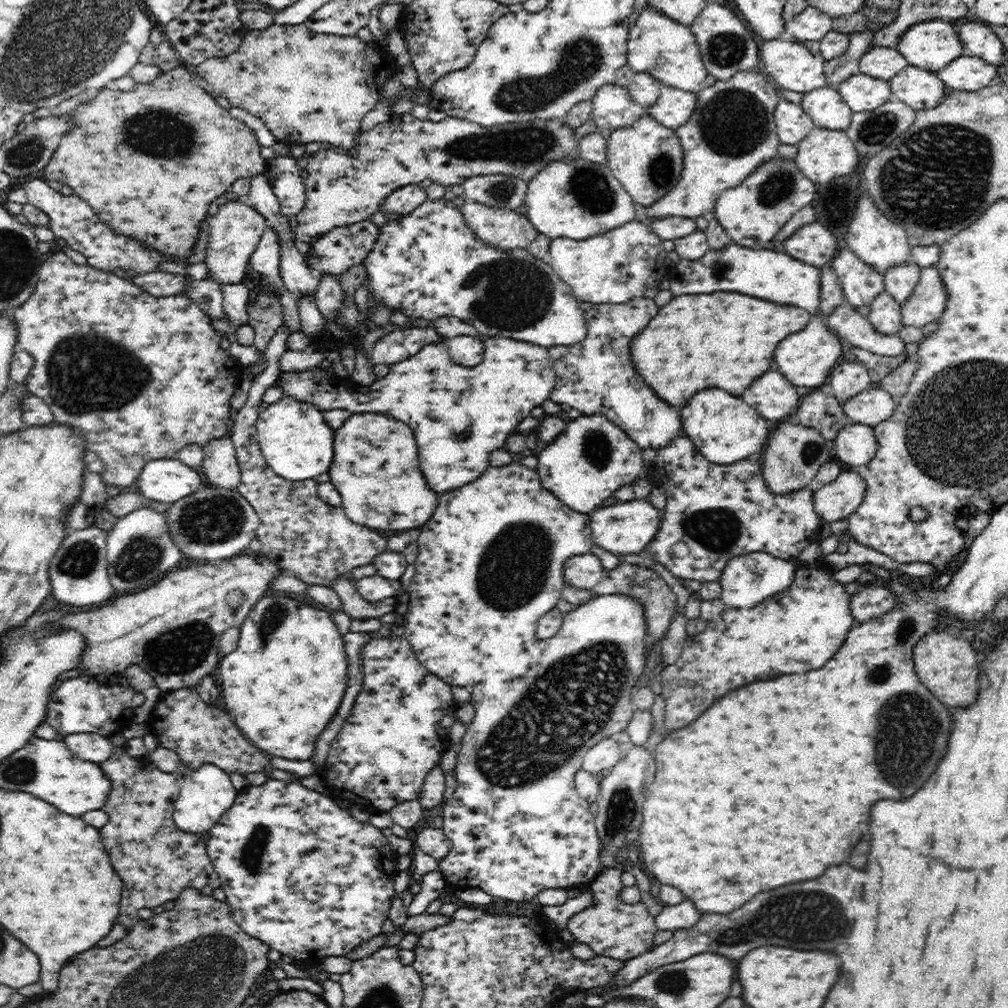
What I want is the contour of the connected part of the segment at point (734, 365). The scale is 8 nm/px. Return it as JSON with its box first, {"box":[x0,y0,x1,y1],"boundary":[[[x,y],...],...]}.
{"box":[631,292,812,406],"boundary":[[[738,292],[675,296],[668,304],[659,307],[658,314],[650,320],[648,326],[634,337],[631,344],[633,363],[645,383],[672,406],[686,404],[698,390],[704,388],[722,388],[734,396],[742,396],[742,392],[754,382],[752,378],[758,378],[770,370],[776,344],[788,334],[806,328],[811,318],[812,314],[803,308],[780,306]]]}

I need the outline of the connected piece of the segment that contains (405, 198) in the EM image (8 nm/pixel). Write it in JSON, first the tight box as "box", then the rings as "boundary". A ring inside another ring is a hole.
{"box":[378,184,426,217],"boundary":[[[409,184],[391,192],[380,206],[378,212],[383,215],[388,213],[396,214],[398,217],[408,216],[410,212],[420,208],[426,200],[426,191],[417,184]]]}

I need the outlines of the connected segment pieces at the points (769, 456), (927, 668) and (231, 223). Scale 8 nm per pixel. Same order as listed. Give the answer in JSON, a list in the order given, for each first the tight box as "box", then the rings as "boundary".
[{"box":[764,422,834,494],"boundary":[[[784,422],[771,433],[770,446],[764,450],[765,483],[774,494],[794,492],[804,486],[814,486],[814,478],[819,468],[826,462],[834,460],[830,457],[832,442],[824,438],[818,430],[802,424]]]},{"box":[913,630,985,708],"boundary":[[[946,630],[928,633],[921,639],[913,652],[915,669],[921,683],[948,706],[968,708],[968,704],[974,704],[978,690],[985,684],[981,679],[981,654],[976,654],[967,640],[949,634]]]},{"box":[202,202,266,286],"boundary":[[[228,202],[218,210],[216,216],[208,219],[208,224],[208,244],[202,258],[202,263],[206,264],[209,271],[209,278],[206,280],[212,280],[219,286],[243,284],[252,272],[250,257],[258,248],[262,233],[266,230],[266,219],[245,202]]]}]

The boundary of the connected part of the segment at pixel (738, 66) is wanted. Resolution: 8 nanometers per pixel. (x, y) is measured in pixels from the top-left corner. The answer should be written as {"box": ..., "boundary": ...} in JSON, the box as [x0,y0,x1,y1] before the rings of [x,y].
{"box":[690,1,761,80],"boundary":[[[710,1],[690,27],[700,47],[707,74],[716,76],[717,80],[728,80],[736,72],[757,71],[761,66],[755,35],[746,29],[746,25],[730,9]]]}

